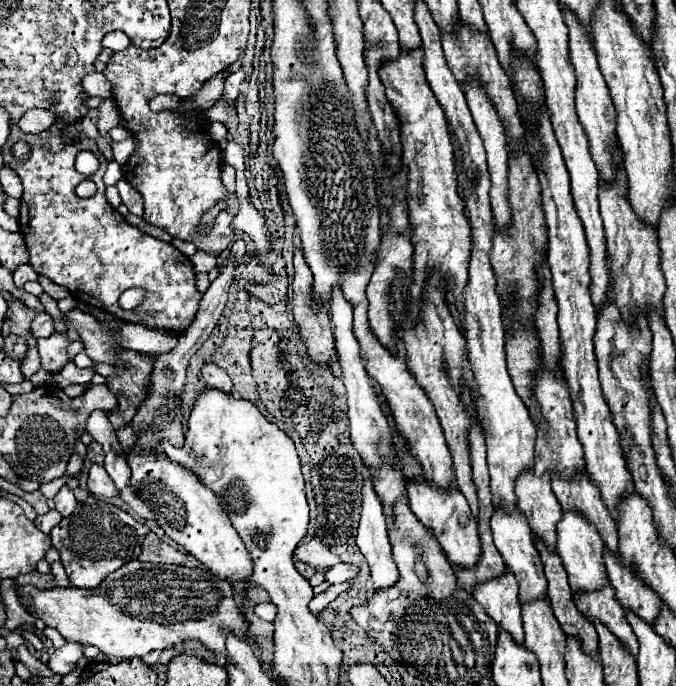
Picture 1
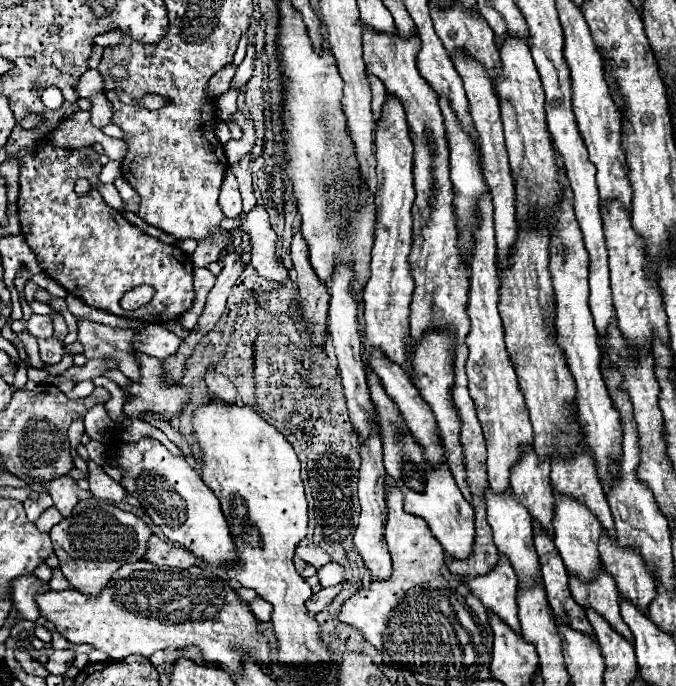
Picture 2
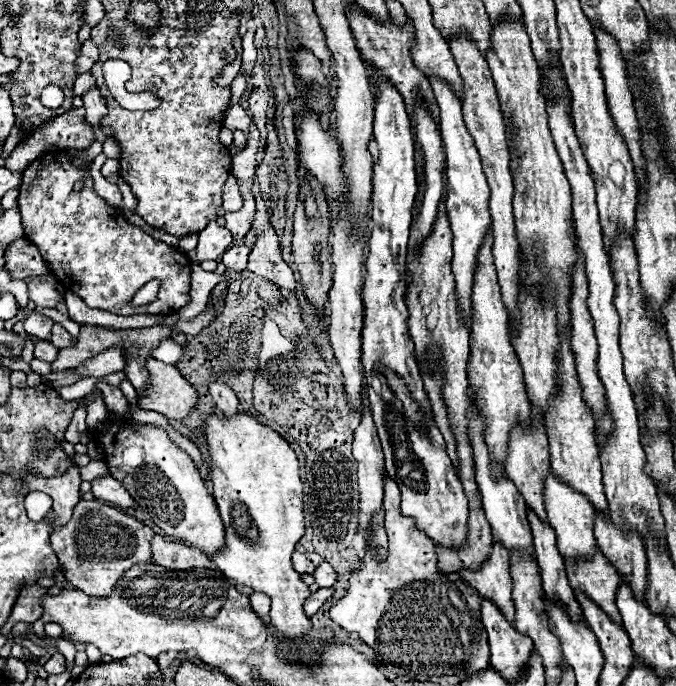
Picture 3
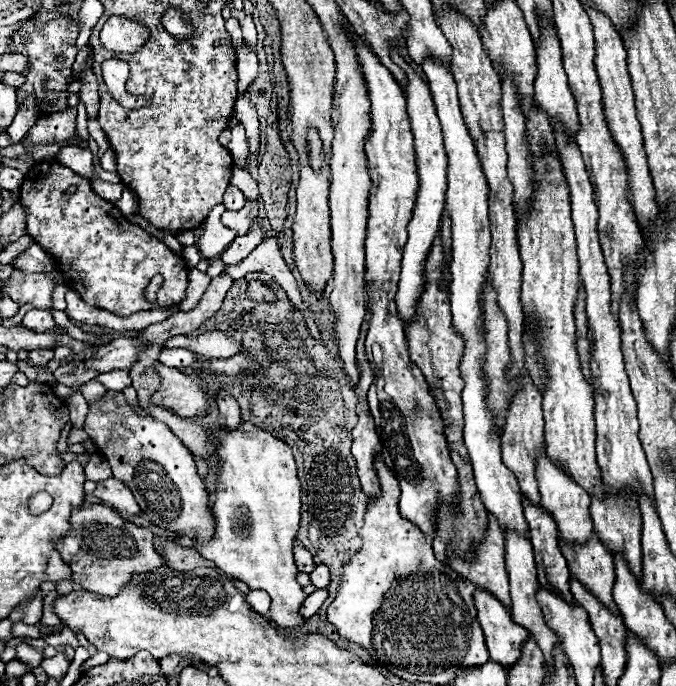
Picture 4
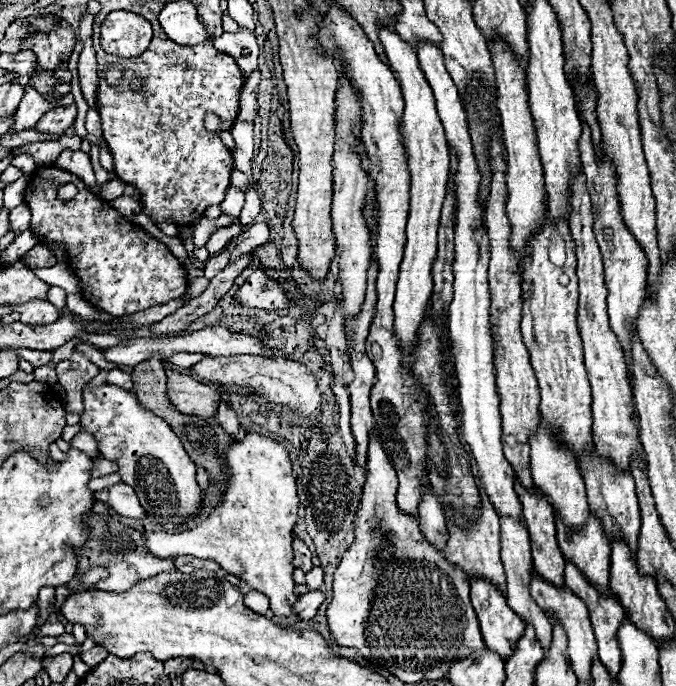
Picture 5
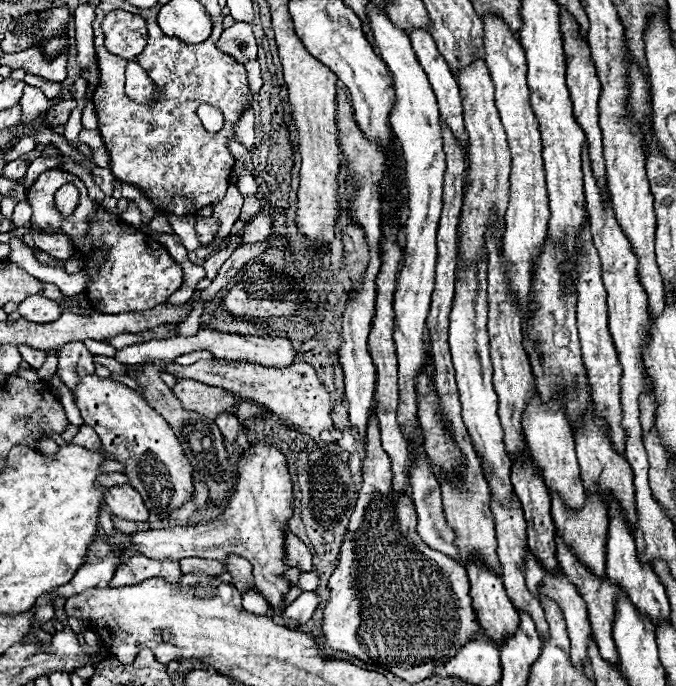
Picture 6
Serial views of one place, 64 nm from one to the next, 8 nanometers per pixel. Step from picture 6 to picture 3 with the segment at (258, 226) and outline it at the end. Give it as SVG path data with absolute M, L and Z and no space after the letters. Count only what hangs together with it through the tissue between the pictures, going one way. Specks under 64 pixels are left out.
M238 244L238 246L232 246L230 250L226 250L222 254L222 264L228 268L228 270L234 270L234 272L242 272L248 264L248 254L250 254L250 244Z

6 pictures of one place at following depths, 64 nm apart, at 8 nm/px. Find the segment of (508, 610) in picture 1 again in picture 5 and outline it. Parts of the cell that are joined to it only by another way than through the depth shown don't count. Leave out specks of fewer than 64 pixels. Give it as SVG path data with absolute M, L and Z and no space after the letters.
M480 494L480 496L482 496L482 514L472 528L460 530L454 524L448 526L450 538L448 538L448 544L444 548L444 556L450 564L458 566L470 578L478 576L482 580L490 580L490 584L494 584L500 592L506 594L506 574L504 574L502 560L500 560L500 516L496 514L492 504L488 502L486 494Z

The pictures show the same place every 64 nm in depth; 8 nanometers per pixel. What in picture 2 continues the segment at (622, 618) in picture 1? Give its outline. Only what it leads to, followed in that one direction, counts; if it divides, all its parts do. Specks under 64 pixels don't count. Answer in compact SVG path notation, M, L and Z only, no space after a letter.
M602 570L600 576L592 582L580 582L578 578L570 576L570 592L582 608L594 608L594 612L604 616L604 620L620 636L624 636L626 640L632 640L634 644L634 636L630 628L626 628L626 622L620 616L620 598L618 598L616 582L608 572Z

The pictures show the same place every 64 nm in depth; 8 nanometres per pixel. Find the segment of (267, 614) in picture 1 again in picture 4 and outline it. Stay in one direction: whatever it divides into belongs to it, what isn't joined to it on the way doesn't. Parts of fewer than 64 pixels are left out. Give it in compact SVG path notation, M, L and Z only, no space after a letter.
M250 590L250 592L248 592L248 604L252 606L254 612L266 616L266 614L268 614L268 608L270 608L270 596L268 596L266 592Z

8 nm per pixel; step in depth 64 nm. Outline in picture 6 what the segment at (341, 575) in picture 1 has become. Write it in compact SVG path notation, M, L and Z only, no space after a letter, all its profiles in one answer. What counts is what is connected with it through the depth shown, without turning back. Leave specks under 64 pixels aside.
M312 570L312 572L304 572L302 576L300 576L300 580L296 582L296 586L300 586L302 590L306 590L306 592L314 592L316 588L318 588L318 574Z

